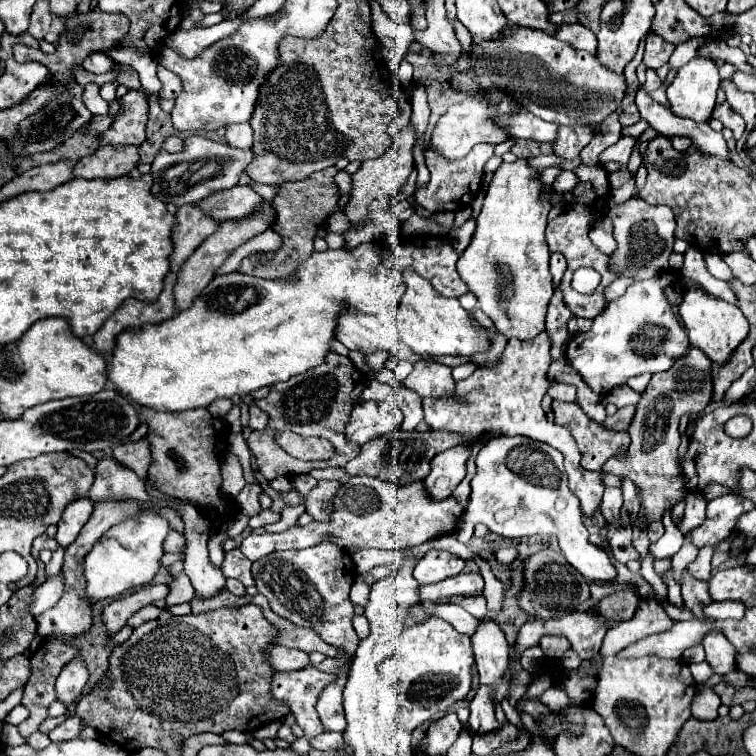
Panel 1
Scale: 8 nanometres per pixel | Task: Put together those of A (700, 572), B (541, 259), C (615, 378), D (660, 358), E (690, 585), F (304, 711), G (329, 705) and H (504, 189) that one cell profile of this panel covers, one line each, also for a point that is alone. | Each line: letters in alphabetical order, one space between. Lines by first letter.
A
B H
C D
E
F
G

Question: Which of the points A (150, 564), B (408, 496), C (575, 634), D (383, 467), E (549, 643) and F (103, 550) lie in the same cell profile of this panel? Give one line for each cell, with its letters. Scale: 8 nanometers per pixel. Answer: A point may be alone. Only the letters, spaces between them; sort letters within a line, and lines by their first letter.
A F
B
C
D
E

